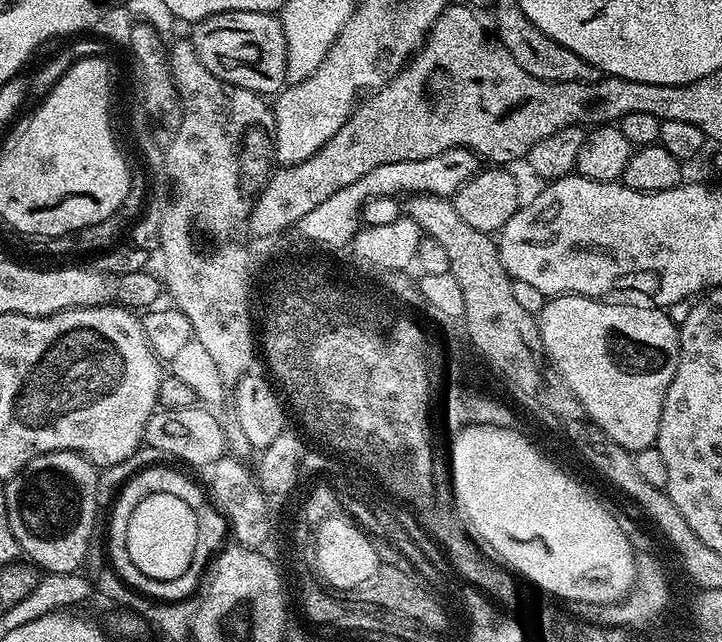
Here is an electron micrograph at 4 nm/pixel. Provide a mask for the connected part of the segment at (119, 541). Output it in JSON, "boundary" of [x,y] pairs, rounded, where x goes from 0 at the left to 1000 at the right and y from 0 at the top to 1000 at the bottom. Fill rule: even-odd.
{"boundary":[[[233,723],[204,726],[187,737],[165,759],[165,763],[159,771],[159,777],[152,788],[148,808],[150,866],[154,875],[151,880],[158,893],[169,900],[172,907],[183,916],[194,917],[199,927],[205,927],[209,931],[216,927],[216,922],[222,922],[222,910],[238,910],[238,905],[235,902],[219,902],[216,910],[202,911],[202,897],[195,891],[191,891],[186,875],[181,874],[181,868],[177,868],[177,879],[172,879],[172,866],[180,866],[180,860],[175,849],[173,822],[179,816],[181,802],[186,801],[186,790],[191,788],[193,782],[195,782],[198,776],[213,768],[240,769],[240,773],[252,777],[266,790],[273,790],[276,787],[274,782],[280,776],[276,757],[263,743],[252,738],[241,729],[233,727]],[[165,779],[172,779],[172,785],[166,785]],[[155,791],[166,791],[166,804],[172,804],[172,810],[166,810],[166,804],[161,804],[161,796]]]}

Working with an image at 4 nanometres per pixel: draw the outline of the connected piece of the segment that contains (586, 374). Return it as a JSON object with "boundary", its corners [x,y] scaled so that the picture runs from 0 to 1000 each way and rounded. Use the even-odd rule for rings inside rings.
{"boundary":[[[791,458],[766,461],[755,472],[751,484],[745,488],[745,503],[758,559],[763,561],[770,569],[771,576],[781,584],[781,598],[785,604],[795,607],[795,614],[803,621],[806,632],[812,632],[813,648],[850,688],[856,688],[866,701],[880,707],[888,704],[892,698],[904,696],[909,690],[911,664],[917,657],[917,632],[922,620],[922,607],[939,576],[942,514],[918,478],[899,477],[892,470],[881,470],[886,474],[846,474],[845,469],[846,466],[842,464],[827,464],[823,461],[795,461]]]}

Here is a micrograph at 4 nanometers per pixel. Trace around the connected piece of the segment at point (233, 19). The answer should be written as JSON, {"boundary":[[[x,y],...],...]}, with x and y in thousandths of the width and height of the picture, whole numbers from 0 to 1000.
{"boundary":[[[303,19],[270,39],[263,58],[274,90],[305,125],[377,153],[395,136],[398,62],[392,40],[375,19]]]}

